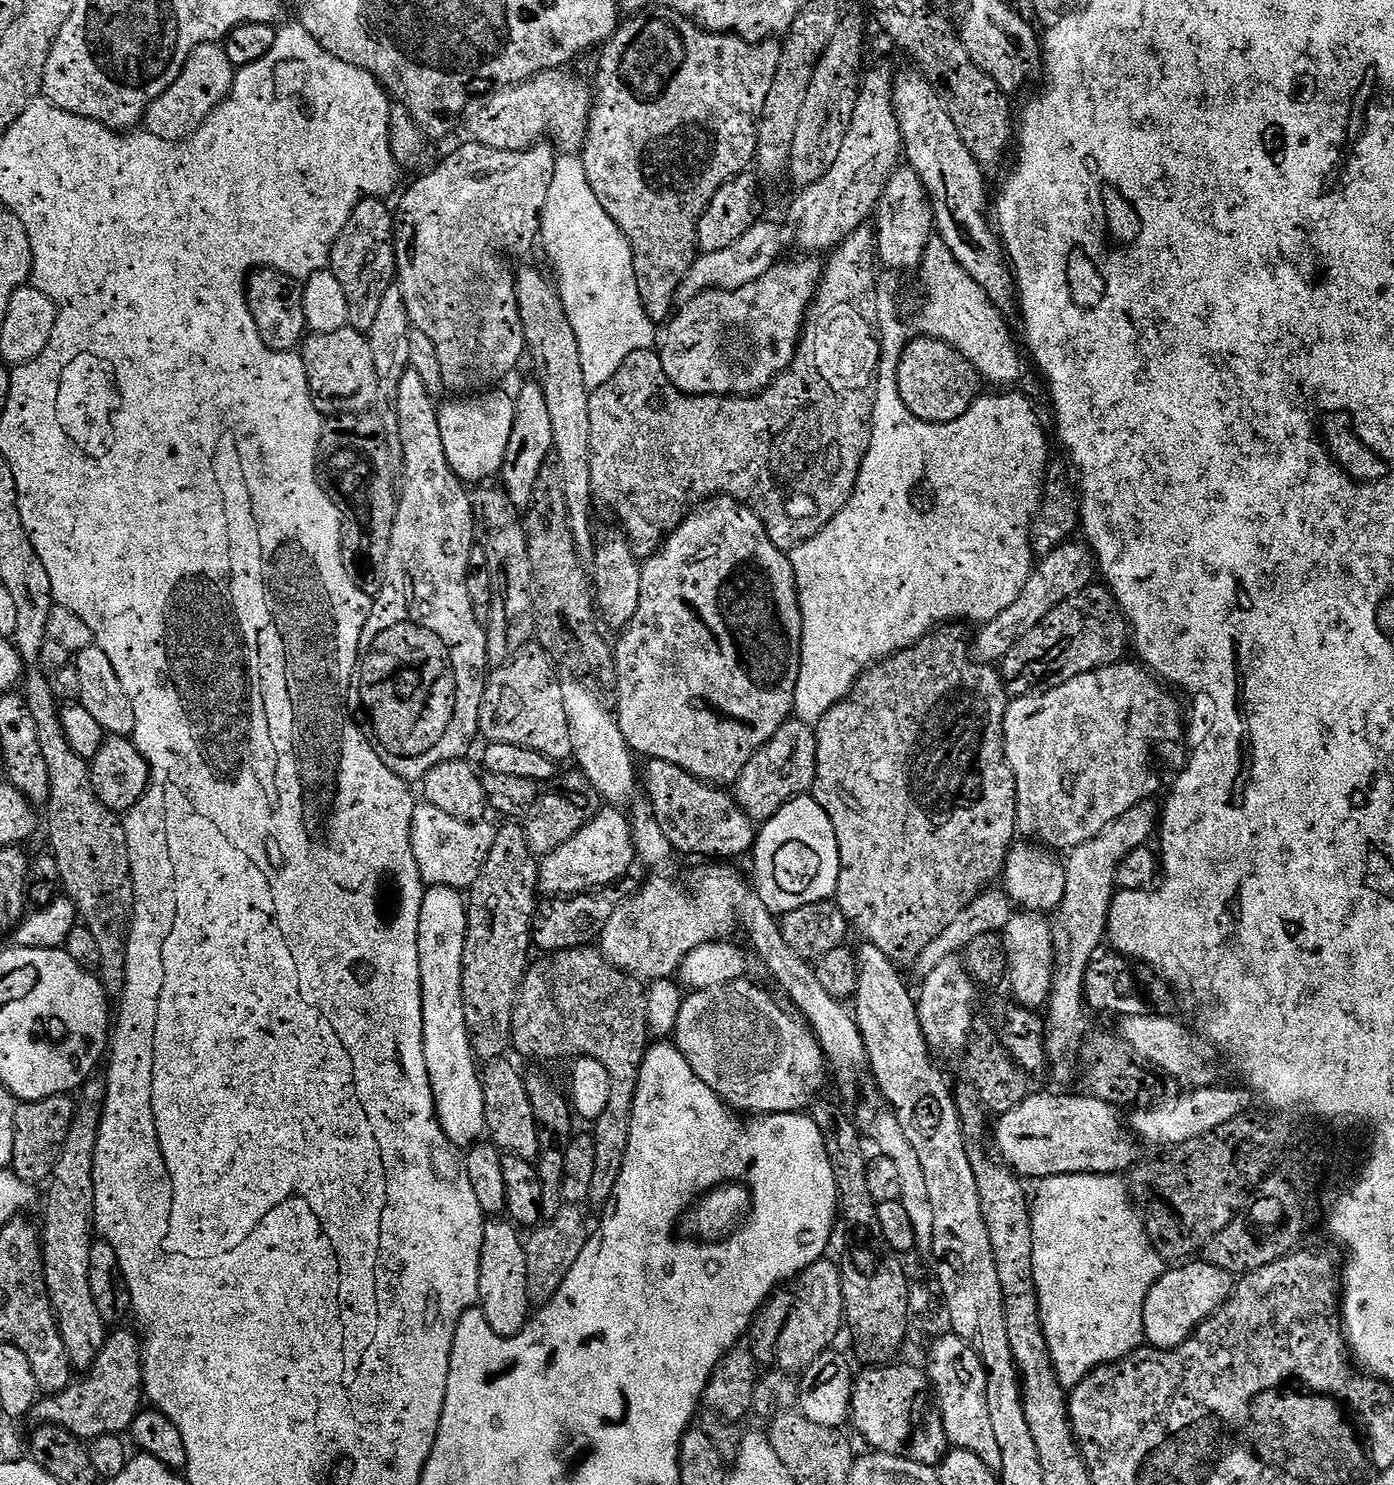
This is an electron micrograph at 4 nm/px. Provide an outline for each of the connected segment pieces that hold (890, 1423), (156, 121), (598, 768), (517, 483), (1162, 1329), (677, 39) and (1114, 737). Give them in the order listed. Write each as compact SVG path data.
M892 1362L887 1365L875 1365L865 1367L864 1371L859 1371L855 1379L859 1380L858 1388L851 1388L856 1393L856 1406L848 1406L848 1412L856 1412L856 1422L860 1430L864 1432L863 1441L872 1440L870 1448L873 1451L885 1454L890 1450L896 1450L904 1436L906 1436L906 1426L904 1426L904 1390L914 1388L914 1376L918 1378L916 1372L912 1372L912 1364L904 1362Z
M219 43L198 46L190 54L178 78L144 111L143 131L166 142L190 139L213 110L224 103L232 90L233 79L234 66Z
M576 687L580 688L567 689L564 692L564 709L566 710L566 718L568 719L568 730L570 732L574 761L576 760L577 766L584 771L585 778L592 783L593 790L591 789L591 791L601 801L603 801L602 799L608 800L604 802L612 806L628 804L632 800L632 795L638 792L638 768L632 765L632 760L634 761L633 753L630 751L627 742L622 738L622 730L616 724L613 713L609 709L607 712L603 708L605 705L587 687Z
M530 380L524 385L514 399L515 422L512 424L510 440L507 442L506 458L503 460L500 478L504 480L503 487L507 499L515 504L533 490L542 464L547 456L551 455L553 432L542 390L535 381Z
M1184 1262L1173 1270L1165 1271L1160 1281L1148 1291L1148 1296L1144 1300L1144 1338L1153 1348L1176 1348L1183 1344L1202 1321L1208 1319L1226 1299L1226 1288L1224 1283L1229 1282L1230 1276L1218 1270L1218 1266L1205 1262Z
M636 14L633 20L628 20L620 28L620 33L608 44L604 57L600 60L600 77L596 84L600 87L600 96L595 97L590 119L588 121L588 138L584 142L584 176L586 186L597 196L602 210L617 224L621 233L628 239L633 254L633 268L636 271L636 283L640 290L640 299L649 305L661 300L668 304L676 300L680 291L680 283L687 276L698 257L698 225L700 217L708 208L708 203L718 194L718 190L729 180L735 180L747 164L756 159L756 134L758 121L764 111L764 103L770 94L772 79L780 61L781 45L775 39L763 42L741 40L735 34L717 34L706 32L692 22L681 23L681 28L675 28L668 19L660 14Z
M1119 662L1105 668L1094 669L1080 677L1071 678L1070 681L1051 689L1049 692L1015 697L1007 705L1003 722L1004 761L1008 765L1016 766L1012 768L1013 777L1016 779L1016 827L1019 835L1025 836L1023 838L1025 841L1035 842L1048 850L1055 850L1054 848L1074 849L1095 838L1100 831L1134 805L1151 801L1156 796L1155 792L1160 788L1160 764L1173 764L1173 769L1176 770L1184 767L1188 758L1186 719L1184 720L1184 712L1180 709L1179 702L1171 696L1172 692L1167 687L1162 686L1156 676L1145 671L1139 663L1126 663Z

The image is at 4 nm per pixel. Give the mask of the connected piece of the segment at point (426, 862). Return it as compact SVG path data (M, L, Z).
M423 802L412 812L412 852L420 878L425 885L434 888L455 888L467 890L478 878L480 868L492 849L497 829L485 822L458 820L448 814L442 814L434 806Z

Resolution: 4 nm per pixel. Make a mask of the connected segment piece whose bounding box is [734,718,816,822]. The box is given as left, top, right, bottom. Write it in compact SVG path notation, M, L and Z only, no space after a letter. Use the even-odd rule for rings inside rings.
M795 718L785 719L781 723L782 738L774 738L774 744L786 752L786 758L782 760L780 766L768 762L772 758L772 754L766 754L760 758L760 762L756 760L754 764L750 763L750 766L745 766L746 774L743 774L742 782L734 782L734 799L739 804L741 811L749 817L753 822L763 822L769 820L779 808L784 804L789 804L791 800L795 800L796 796L793 792L790 792L788 788L782 788L782 802L778 800L778 796L774 794L774 786L772 786L772 780L776 782L776 778L782 778L782 776L792 776L796 778L798 782L804 782L808 789L812 787L812 779L816 777L816 737L813 729L809 725L805 724L803 720L797 720ZM768 766L772 766L770 770L770 780L768 780Z

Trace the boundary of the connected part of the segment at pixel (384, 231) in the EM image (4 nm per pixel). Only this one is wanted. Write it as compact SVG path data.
M364 198L350 214L342 234L332 247L330 270L346 294L349 325L368 330L377 317L378 308L388 288L396 280L396 245L394 243L394 212L380 198Z

